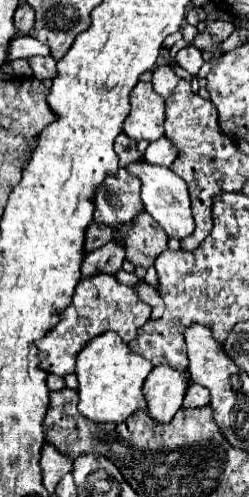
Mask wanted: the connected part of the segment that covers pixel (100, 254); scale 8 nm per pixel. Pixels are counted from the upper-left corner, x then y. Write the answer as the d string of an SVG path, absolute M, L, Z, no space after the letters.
M110 242L104 244L102 248L86 254L84 262L82 262L82 276L92 276L92 274L114 274L116 270L120 270L124 262L124 246L118 242Z

